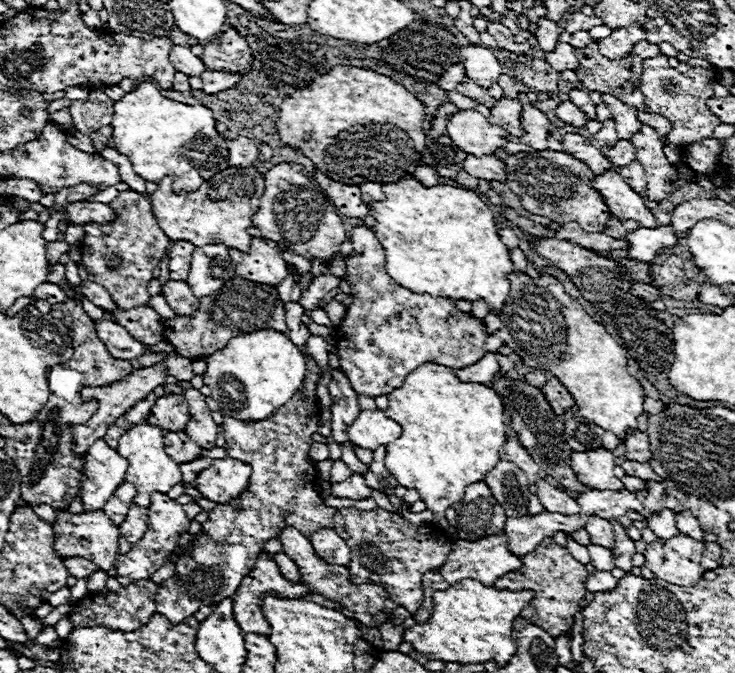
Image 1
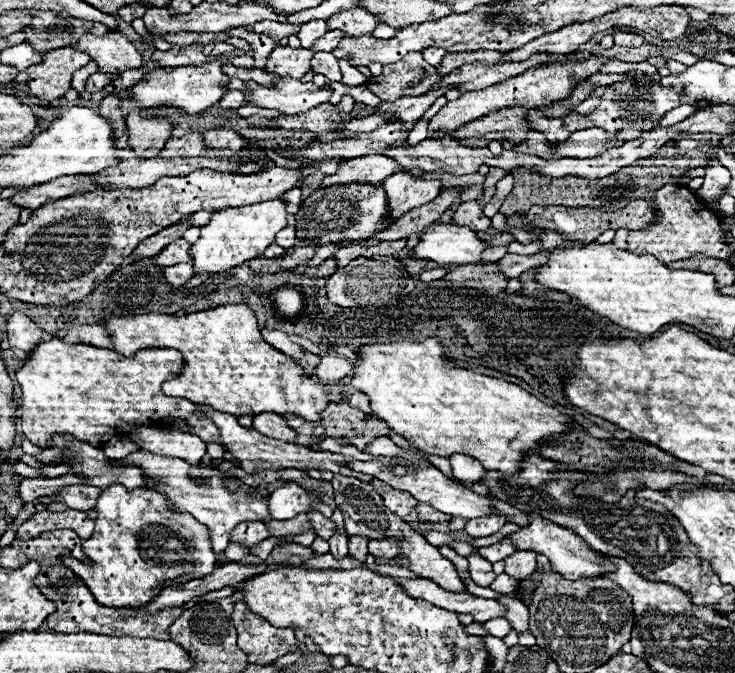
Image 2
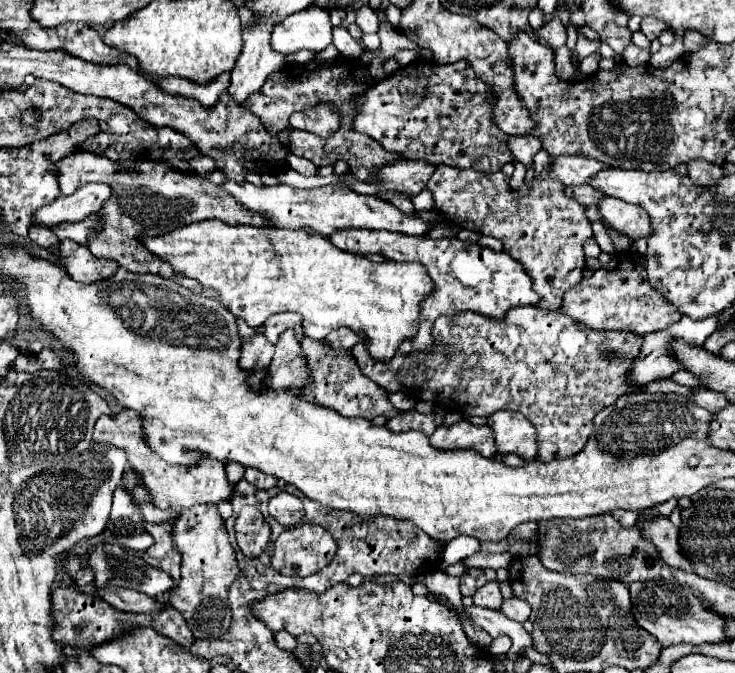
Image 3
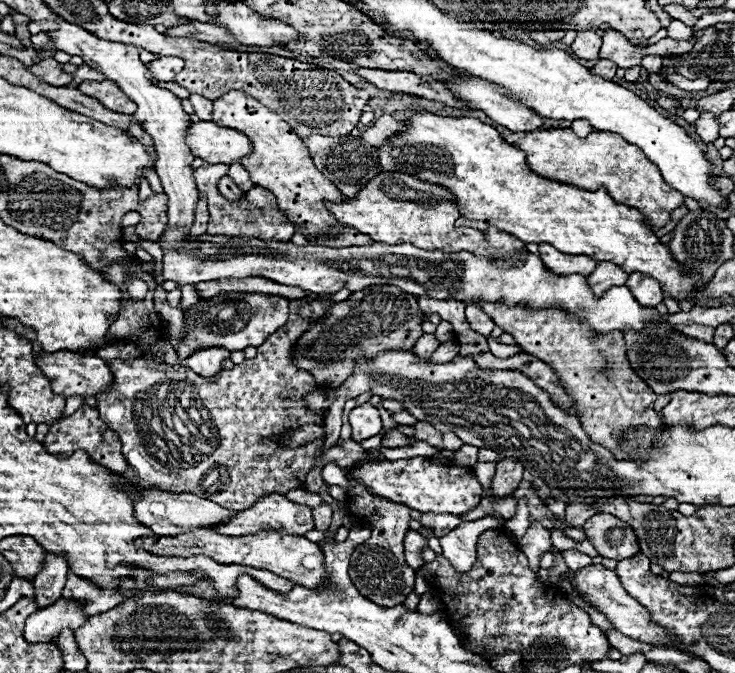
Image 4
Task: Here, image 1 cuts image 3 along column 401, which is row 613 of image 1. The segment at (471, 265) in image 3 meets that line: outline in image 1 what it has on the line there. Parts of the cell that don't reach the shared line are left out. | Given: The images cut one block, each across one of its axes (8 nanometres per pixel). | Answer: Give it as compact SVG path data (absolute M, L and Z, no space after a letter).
M262 554L260 560L256 562L256 568L242 580L240 588L236 590L236 596L232 596L234 618L244 632L258 632L262 636L270 636L270 624L266 622L258 606L258 598L264 596L268 590L286 592L288 598L296 598L302 596L304 592L312 592L304 584L288 582L280 574L276 562L268 554Z

